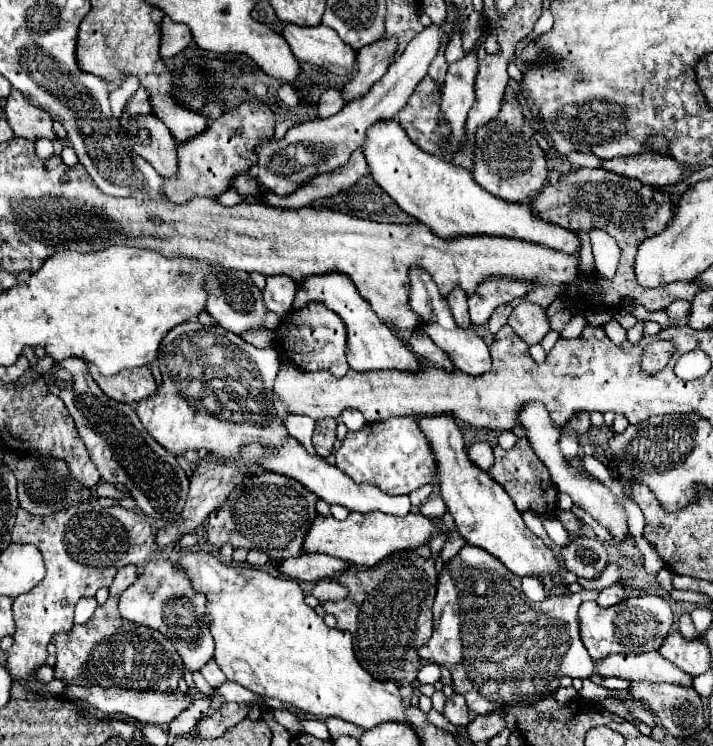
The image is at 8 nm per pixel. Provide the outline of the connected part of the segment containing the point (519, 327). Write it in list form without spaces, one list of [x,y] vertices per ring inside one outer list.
[[[530,300],[518,304],[512,310],[508,324],[514,328],[514,332],[520,334],[520,338],[526,344],[538,344],[550,330],[550,320],[548,320],[546,308],[534,304]]]

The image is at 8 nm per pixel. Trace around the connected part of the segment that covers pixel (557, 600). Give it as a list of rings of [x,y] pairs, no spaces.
[[[464,544],[462,550],[444,564],[438,576],[438,590],[432,604],[434,632],[432,638],[418,648],[422,660],[446,666],[452,674],[452,688],[456,694],[466,698],[466,704],[476,714],[502,712],[506,706],[530,706],[550,694],[560,686],[562,676],[570,678],[590,678],[592,674],[616,676],[630,682],[682,682],[692,684],[688,674],[682,674],[674,664],[664,660],[664,656],[654,650],[646,654],[622,654],[610,656],[608,662],[590,662],[582,640],[578,638],[578,606],[582,600],[596,600],[598,590],[580,590],[570,596],[550,596],[542,602],[532,602],[520,588],[520,578],[512,574],[498,558],[488,554],[484,548]]]

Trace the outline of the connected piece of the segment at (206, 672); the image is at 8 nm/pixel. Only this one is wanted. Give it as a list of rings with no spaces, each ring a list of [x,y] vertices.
[[[210,660],[208,666],[204,666],[200,672],[202,672],[202,676],[206,678],[206,682],[208,682],[212,688],[218,688],[220,684],[226,682],[226,676],[222,674],[222,670],[218,668],[218,664],[216,664],[214,660]]]

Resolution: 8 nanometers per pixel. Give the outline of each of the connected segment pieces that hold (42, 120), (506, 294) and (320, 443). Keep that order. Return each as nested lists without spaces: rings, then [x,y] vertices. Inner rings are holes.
[[[12,90],[6,104],[6,118],[10,128],[14,130],[14,136],[26,138],[26,140],[38,140],[48,138],[54,140],[56,134],[52,130],[52,118],[44,110],[38,110],[32,106],[18,90]]]
[[[486,278],[476,292],[468,296],[470,318],[474,326],[482,326],[488,322],[490,314],[500,306],[508,304],[514,298],[524,298],[534,290],[532,282],[522,282],[514,278]]]
[[[322,418],[316,420],[316,430],[312,436],[312,444],[318,454],[332,454],[336,442],[336,420],[334,418]]]

